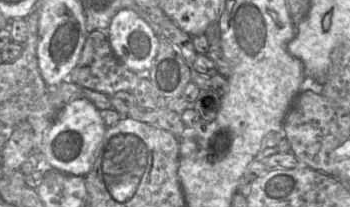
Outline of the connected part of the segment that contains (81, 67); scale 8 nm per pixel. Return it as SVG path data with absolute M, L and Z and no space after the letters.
M94 30L87 34L81 57L67 79L111 96L118 91L131 92L138 84L139 77L115 56L108 34Z

